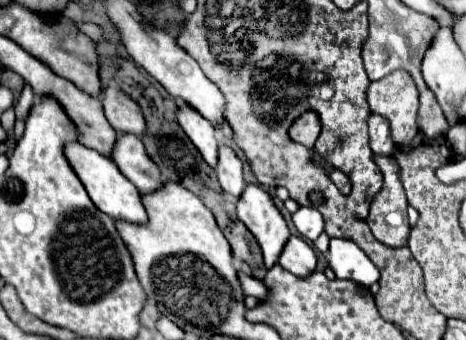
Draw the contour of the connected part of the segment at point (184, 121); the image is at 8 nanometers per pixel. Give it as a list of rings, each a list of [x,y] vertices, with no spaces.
[[[185,102],[177,108],[177,122],[185,130],[185,134],[191,136],[191,142],[199,148],[205,162],[215,166],[217,164],[217,138],[215,138],[213,124]]]

